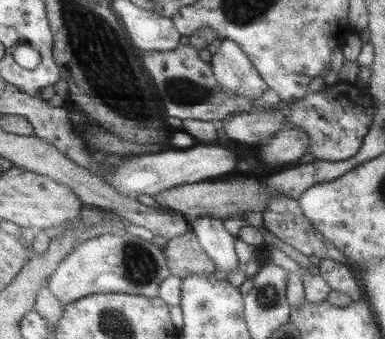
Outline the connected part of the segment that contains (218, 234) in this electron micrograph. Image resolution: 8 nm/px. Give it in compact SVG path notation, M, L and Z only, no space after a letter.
M205 216L188 222L188 225L206 254L216 263L219 275L237 271L241 265L234 252L234 241L237 237L230 235L223 228L223 221Z

